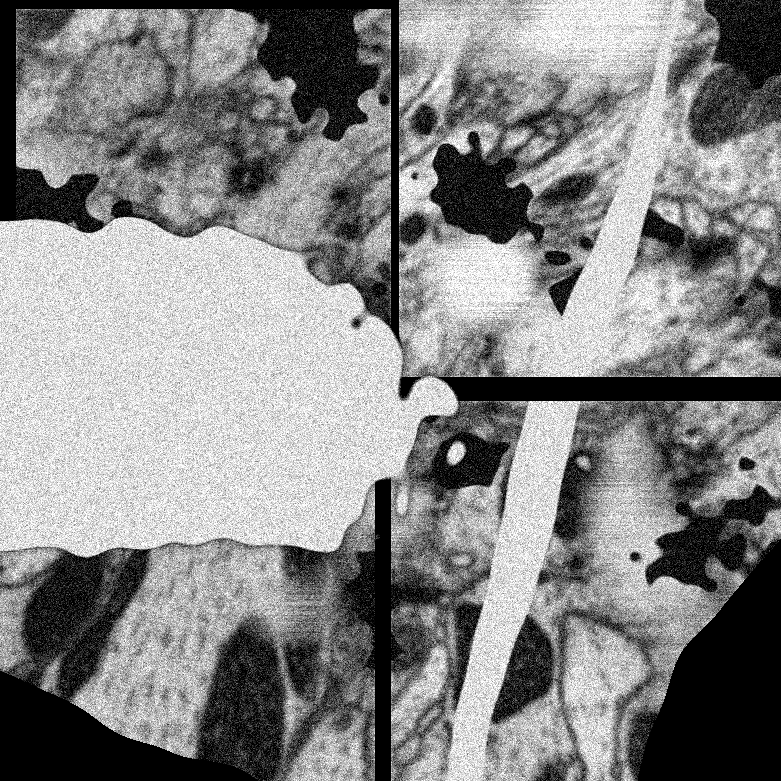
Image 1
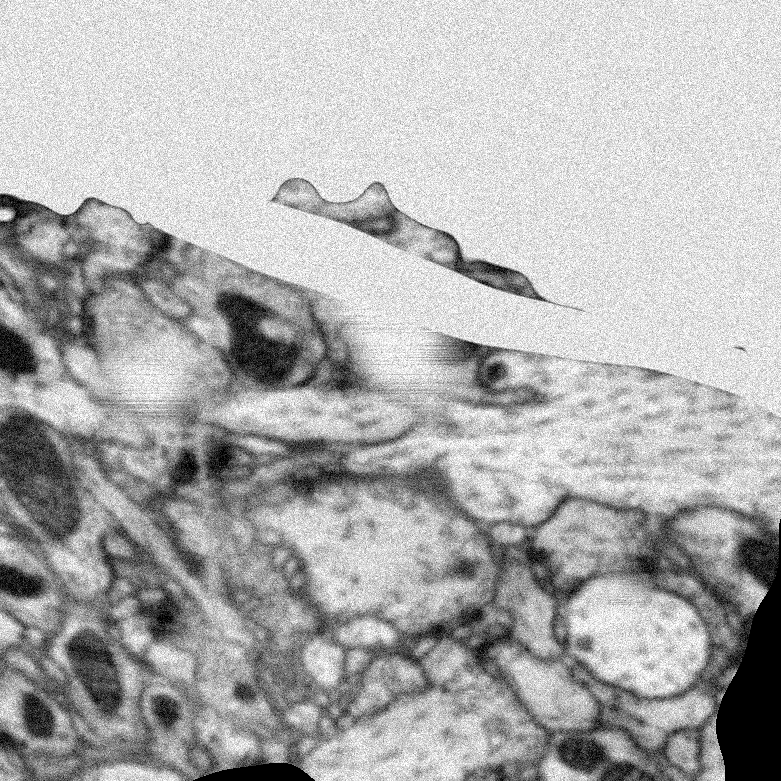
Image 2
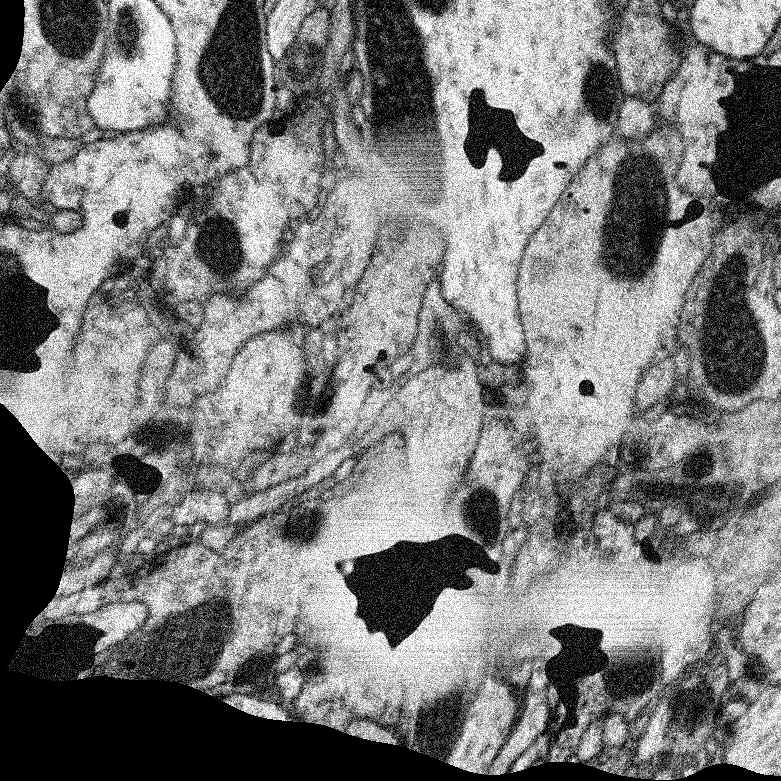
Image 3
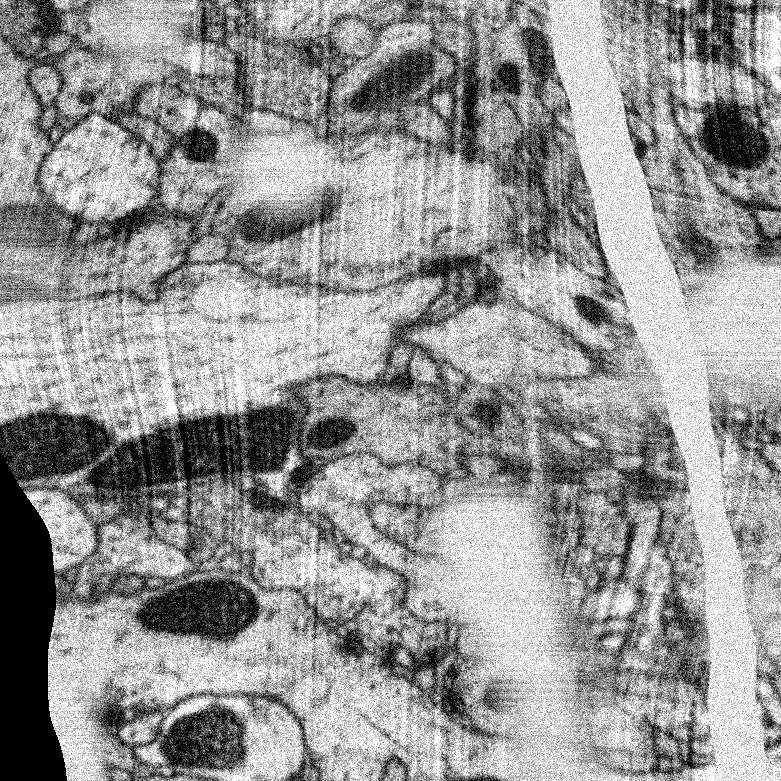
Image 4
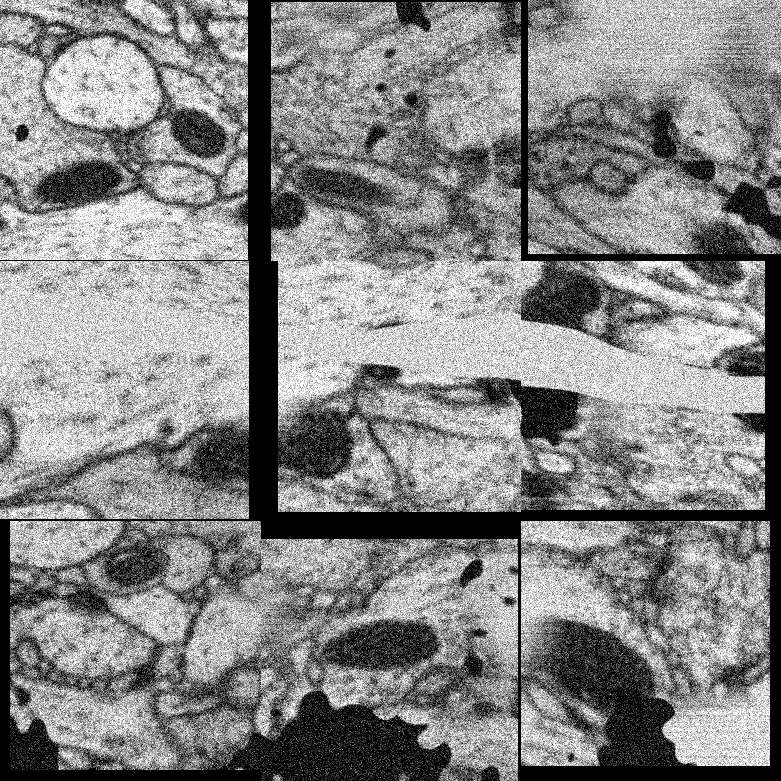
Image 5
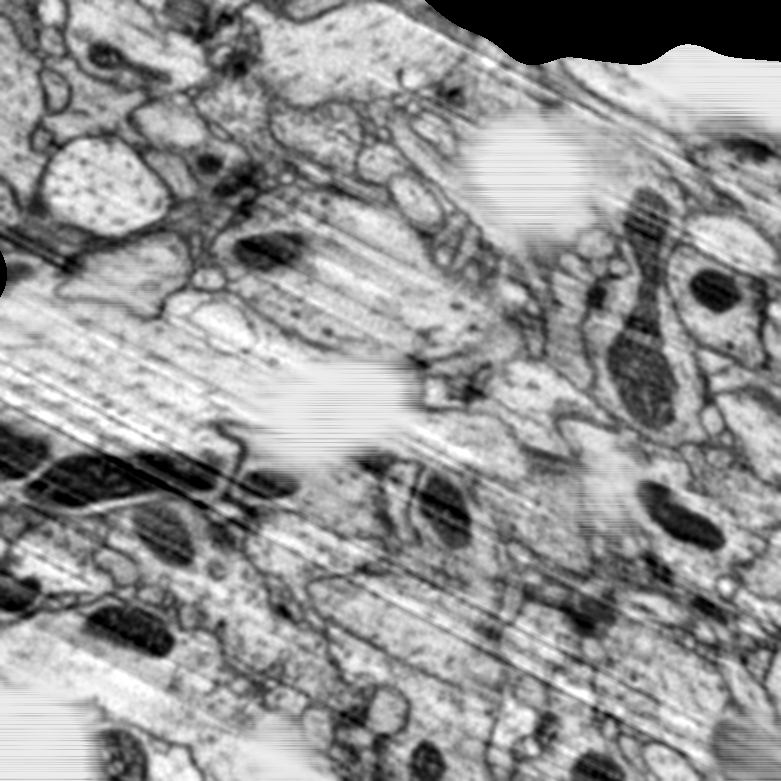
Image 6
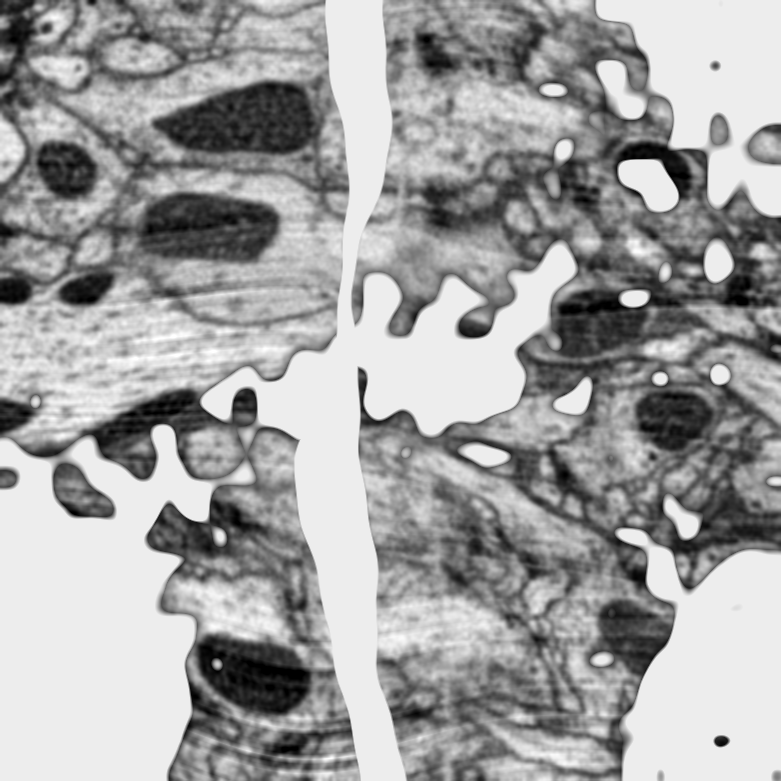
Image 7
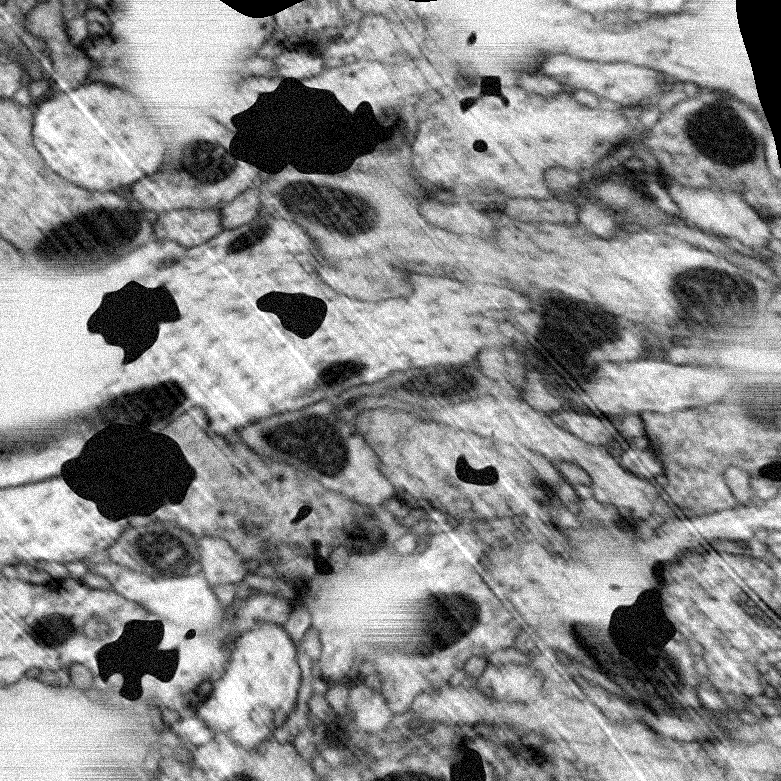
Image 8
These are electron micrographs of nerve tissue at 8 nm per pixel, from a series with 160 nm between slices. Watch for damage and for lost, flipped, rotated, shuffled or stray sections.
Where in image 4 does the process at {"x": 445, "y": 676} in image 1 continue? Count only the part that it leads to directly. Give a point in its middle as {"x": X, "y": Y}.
{"x": 130, "y": 545}

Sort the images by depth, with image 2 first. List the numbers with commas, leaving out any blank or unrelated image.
2, 6, 4, 3, 1, 7, 8, 5

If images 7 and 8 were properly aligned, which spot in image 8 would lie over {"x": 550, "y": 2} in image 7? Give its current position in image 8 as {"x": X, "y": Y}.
{"x": 579, "y": 16}

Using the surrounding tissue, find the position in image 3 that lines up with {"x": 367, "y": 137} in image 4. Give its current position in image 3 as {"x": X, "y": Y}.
{"x": 685, "y": 303}

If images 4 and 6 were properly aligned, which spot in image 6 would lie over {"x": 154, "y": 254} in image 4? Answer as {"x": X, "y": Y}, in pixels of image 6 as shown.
{"x": 167, "y": 266}

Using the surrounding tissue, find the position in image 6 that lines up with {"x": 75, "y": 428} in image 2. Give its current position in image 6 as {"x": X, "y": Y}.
{"x": 599, "y": 426}

